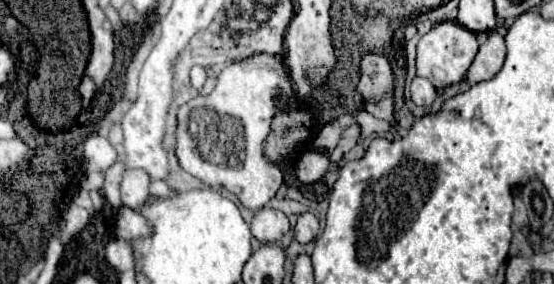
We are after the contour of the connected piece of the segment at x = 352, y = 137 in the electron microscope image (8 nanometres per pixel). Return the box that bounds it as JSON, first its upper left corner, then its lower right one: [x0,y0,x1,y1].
[329,127,359,161]

